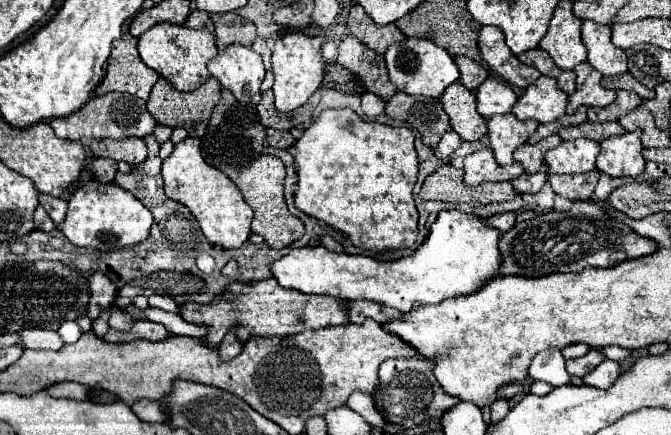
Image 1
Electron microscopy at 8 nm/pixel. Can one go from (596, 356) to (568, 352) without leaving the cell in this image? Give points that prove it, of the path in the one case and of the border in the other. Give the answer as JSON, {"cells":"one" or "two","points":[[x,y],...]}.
{"cells":"two","points":[[565,360],[575,359],[587,355],[590,352],[591,348]]}

